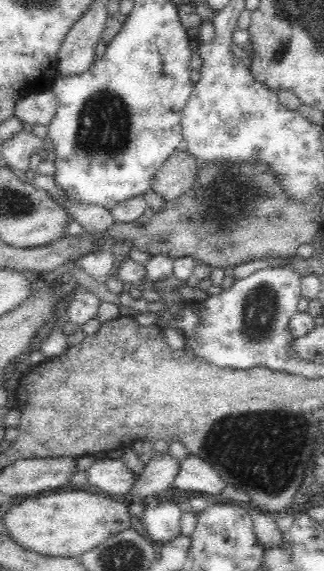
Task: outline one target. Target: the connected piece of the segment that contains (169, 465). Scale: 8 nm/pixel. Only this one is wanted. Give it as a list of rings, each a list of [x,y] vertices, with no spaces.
[[[168,452],[152,454],[146,458],[143,471],[137,474],[134,486],[127,494],[130,501],[136,499],[151,501],[156,493],[172,490],[180,460],[181,458],[169,456]]]

